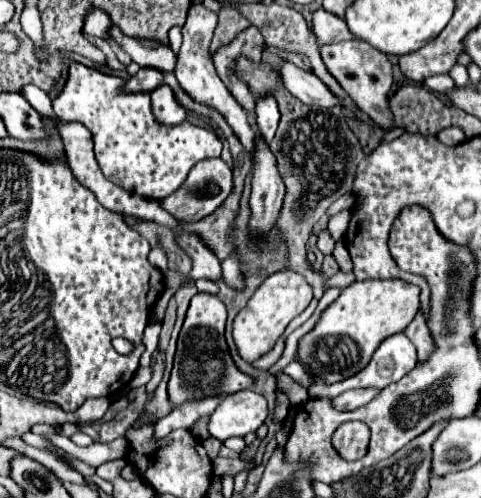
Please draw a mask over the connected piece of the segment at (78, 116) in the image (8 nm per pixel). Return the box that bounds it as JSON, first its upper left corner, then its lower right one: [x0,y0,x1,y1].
[52,61,222,199]

